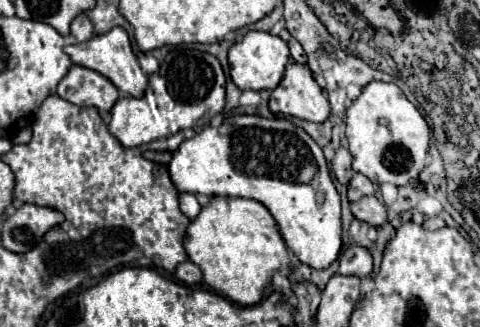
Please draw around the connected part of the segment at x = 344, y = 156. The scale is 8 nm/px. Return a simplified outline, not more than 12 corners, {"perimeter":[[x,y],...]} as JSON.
{"perimeter":[[339,148],[331,162],[333,174],[343,186],[353,176],[351,152]]}

